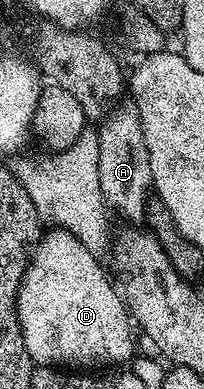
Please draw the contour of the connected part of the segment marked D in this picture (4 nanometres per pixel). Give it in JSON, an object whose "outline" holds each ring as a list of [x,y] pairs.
{"outline":[[[54,227],[43,232],[41,241],[30,254],[26,273],[22,277],[22,286],[18,288],[24,347],[32,362],[50,367],[77,367],[82,371],[90,371],[93,370],[90,369],[93,365],[118,367],[121,366],[118,365],[121,361],[129,362],[135,356],[132,318],[121,292],[115,286],[114,289],[110,286],[110,277],[102,270],[98,261],[101,260],[85,249],[80,239],[76,239],[76,235],[68,230]]]}

